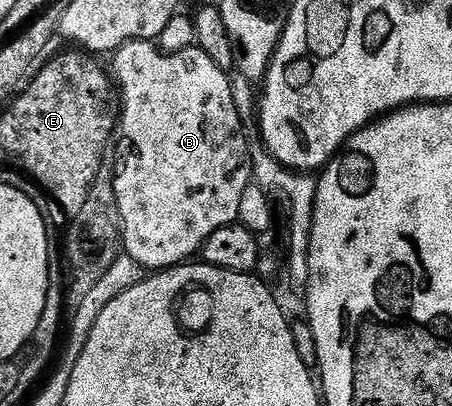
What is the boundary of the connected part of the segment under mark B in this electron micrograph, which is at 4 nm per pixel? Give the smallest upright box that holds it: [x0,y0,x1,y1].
[111,41,253,271]

